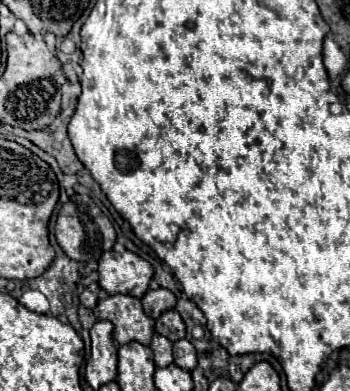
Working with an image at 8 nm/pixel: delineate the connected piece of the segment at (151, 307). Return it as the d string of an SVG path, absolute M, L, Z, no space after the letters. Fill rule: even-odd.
M166 288L148 290L148 294L144 294L142 298L142 306L150 318L160 318L162 312L172 310L176 306L176 296Z

